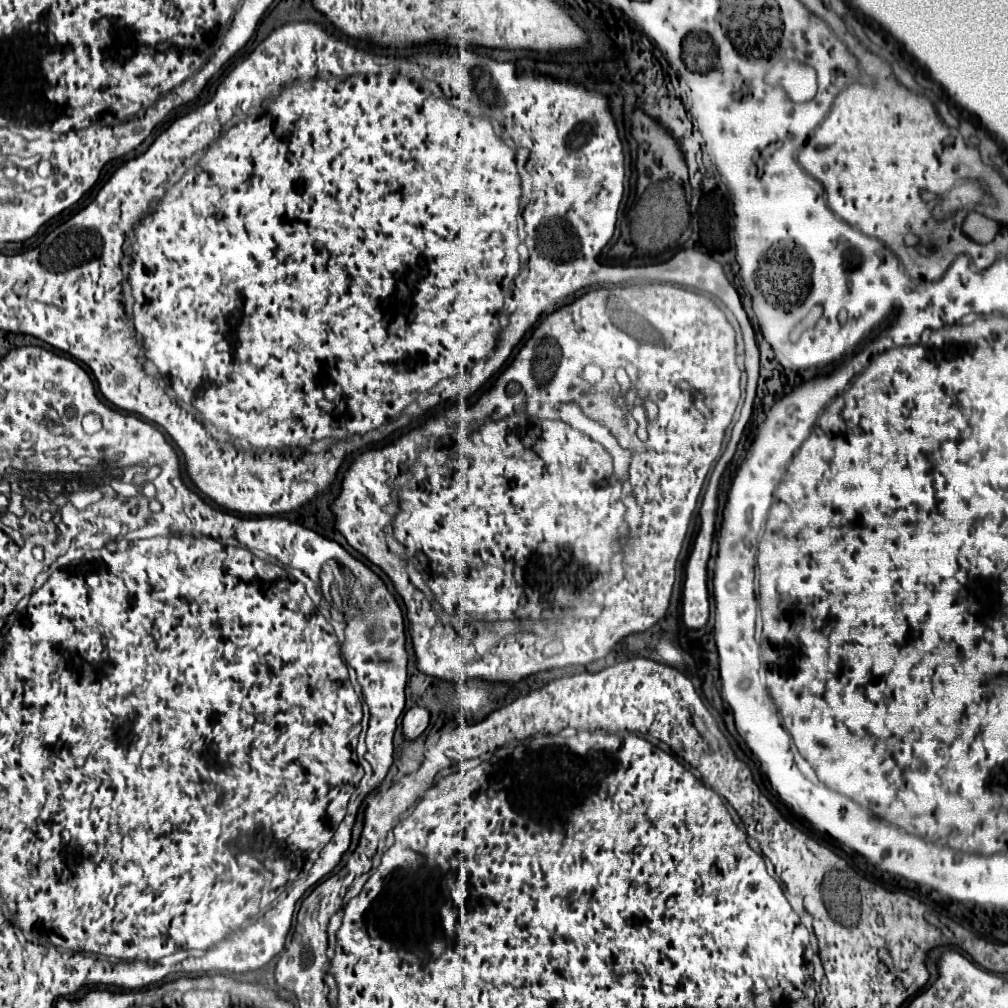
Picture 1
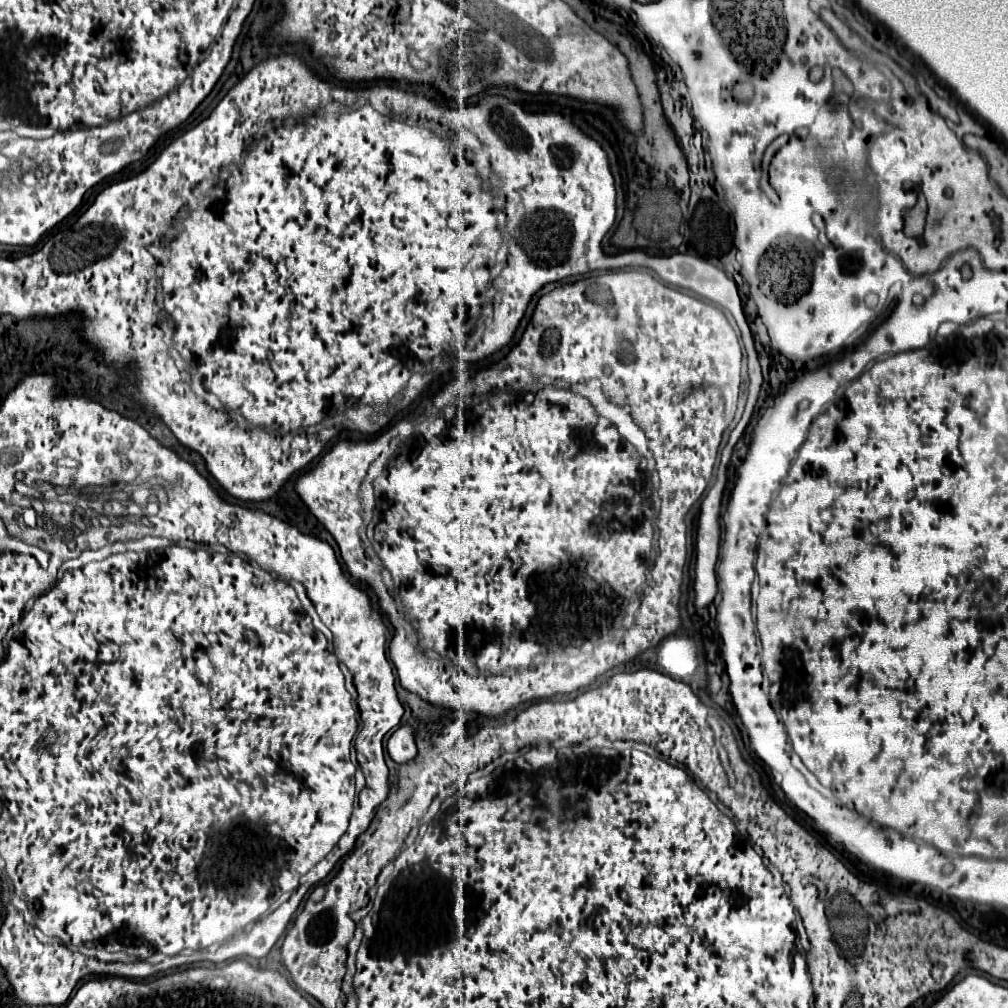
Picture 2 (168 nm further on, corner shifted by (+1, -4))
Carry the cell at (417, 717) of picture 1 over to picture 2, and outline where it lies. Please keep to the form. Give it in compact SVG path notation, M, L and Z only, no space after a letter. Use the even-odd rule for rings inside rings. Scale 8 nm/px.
M399 726L391 738L387 740L387 752L395 762L403 764L409 762L411 758L417 756L417 746L415 746L415 734L411 726Z

